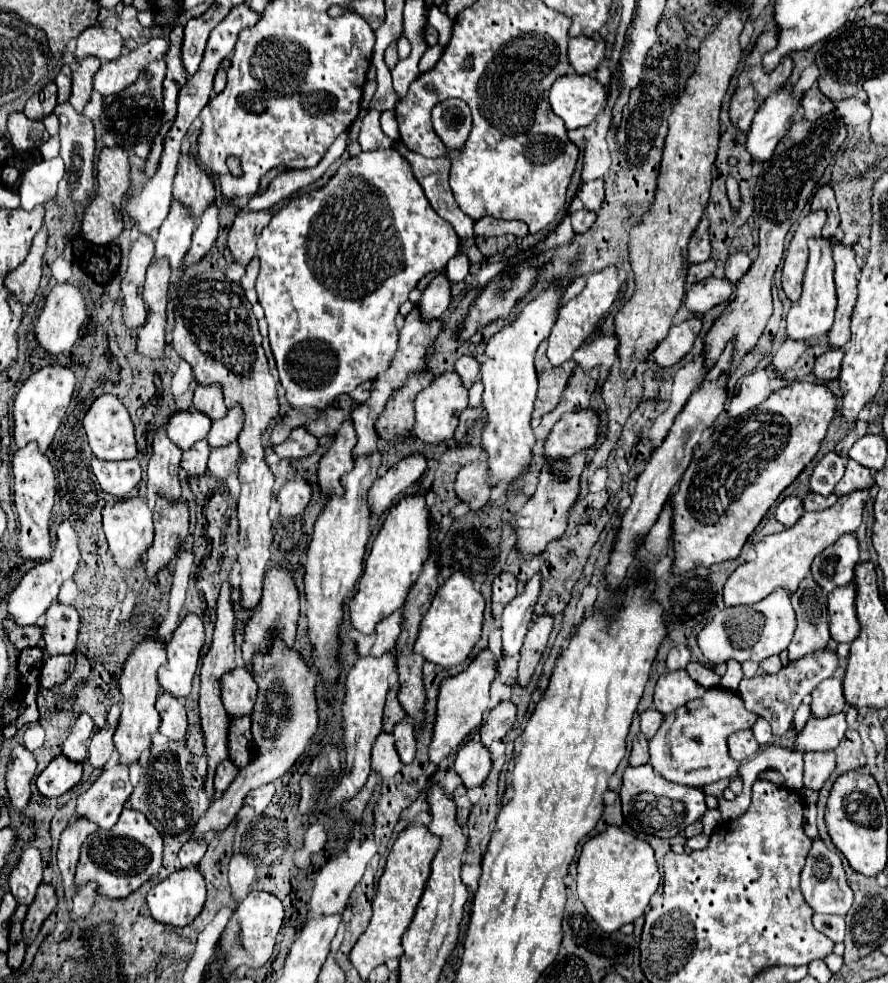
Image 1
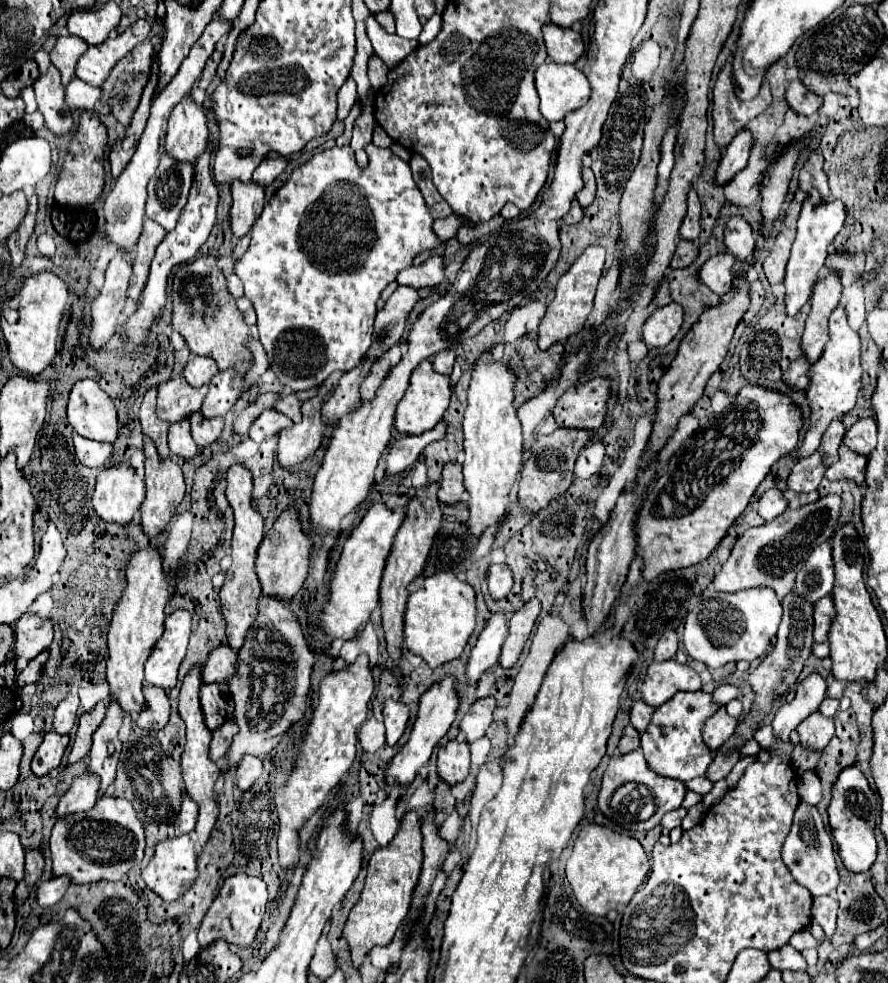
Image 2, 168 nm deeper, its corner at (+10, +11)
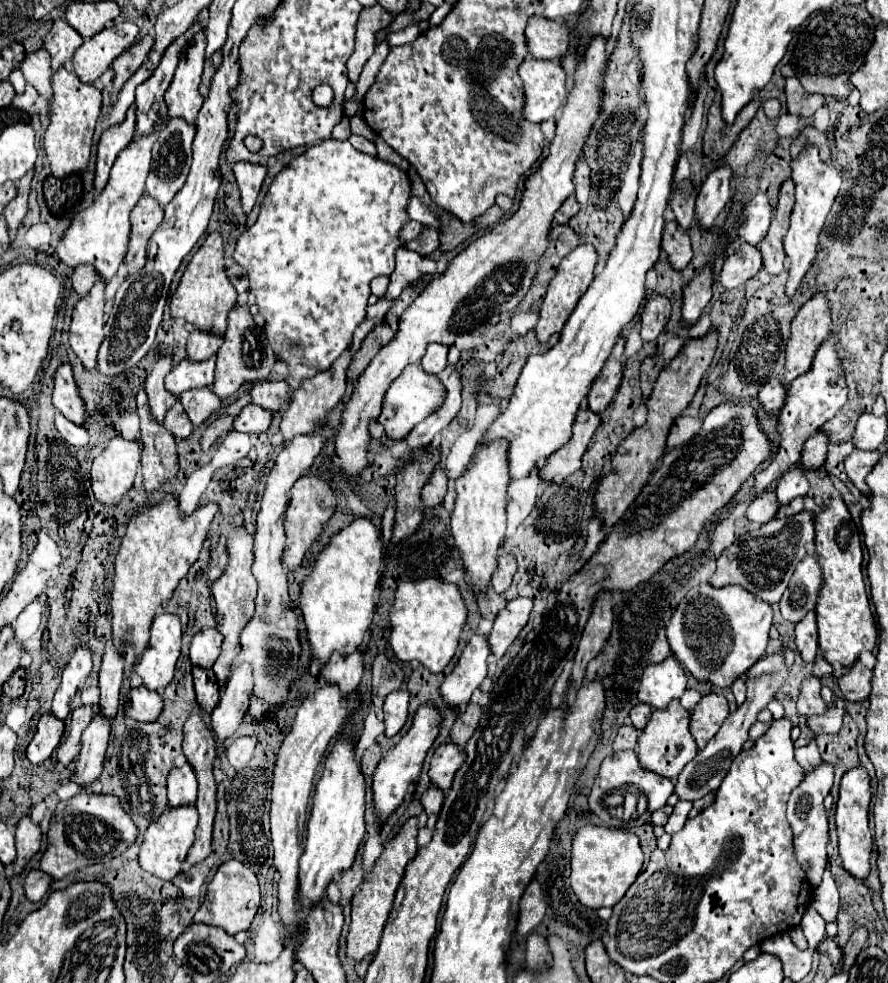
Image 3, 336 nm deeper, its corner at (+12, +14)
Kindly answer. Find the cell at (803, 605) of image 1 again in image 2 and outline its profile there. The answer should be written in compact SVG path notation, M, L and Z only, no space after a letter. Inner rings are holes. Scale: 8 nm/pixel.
M789 593L783 599L783 621L781 621L779 631L777 631L777 643L771 649L771 653L761 661L761 665L755 671L751 671L751 675L749 675L749 683L751 683L753 693L755 693L755 699L751 703L751 711L749 711L749 715L743 715L739 719L739 725L737 725L735 733L729 737L729 743L725 743L723 747L719 747L715 751L715 759L703 777L717 783L719 779L725 779L729 775L729 771L741 759L741 747L749 739L755 737L755 731L759 729L759 725L765 723L767 717L771 715L773 701L779 695L785 695L797 683L797 677L803 669L803 663L811 655L811 645L813 645L813 605L805 603L803 599L797 599L797 595Z

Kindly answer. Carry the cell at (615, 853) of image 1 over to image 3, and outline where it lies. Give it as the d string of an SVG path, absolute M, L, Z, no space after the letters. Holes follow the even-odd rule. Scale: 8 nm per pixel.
M587 824L577 830L571 850L571 888L587 908L615 906L643 868L643 850L639 838L625 829Z

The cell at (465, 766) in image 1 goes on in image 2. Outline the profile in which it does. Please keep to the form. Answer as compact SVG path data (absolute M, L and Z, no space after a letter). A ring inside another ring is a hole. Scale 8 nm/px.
M455 739L455 741L449 741L447 745L439 747L437 773L445 783L449 783L449 785L461 783L469 773L469 765L471 765L471 753L469 753L469 745L465 741Z

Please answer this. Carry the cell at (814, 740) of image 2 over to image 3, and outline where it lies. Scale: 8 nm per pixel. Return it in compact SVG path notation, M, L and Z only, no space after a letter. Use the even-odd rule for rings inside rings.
M811 676L811 678L803 680L801 696L799 696L799 700L797 700L797 710L799 710L801 716L811 718L811 716L825 714L827 704L821 700L819 690L821 690L821 682L819 682L819 678Z

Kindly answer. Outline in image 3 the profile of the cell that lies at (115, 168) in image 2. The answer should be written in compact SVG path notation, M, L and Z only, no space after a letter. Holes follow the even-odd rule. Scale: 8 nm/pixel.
M135 106L127 110L127 116L121 124L115 124L101 134L97 146L97 170L95 170L97 190L101 190L107 184L111 164L115 162L115 156L133 140L133 132L135 132Z

